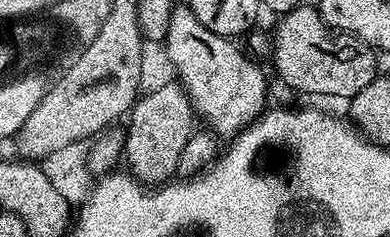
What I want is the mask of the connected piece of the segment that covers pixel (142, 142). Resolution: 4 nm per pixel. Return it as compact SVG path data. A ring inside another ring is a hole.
M176 82L161 83L146 93L143 93L132 106L128 115L128 132L125 131L125 161L130 166L129 173L145 186L160 186L167 183L168 178L173 179L177 173L178 162L181 160L182 152L185 150L186 142L192 136L196 123L195 109L192 107L188 93Z

